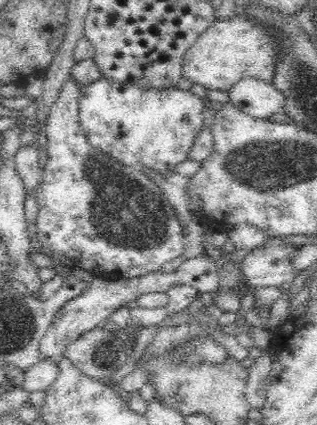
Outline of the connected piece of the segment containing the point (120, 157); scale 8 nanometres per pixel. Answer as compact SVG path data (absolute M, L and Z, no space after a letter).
M103 76L100 80L92 81L81 88L79 121L88 144L96 150L107 154L118 164L139 170L148 168L148 170L154 170L156 174L162 174L163 178L167 178L168 174L176 173L178 164L189 159L190 148L194 146L204 124L202 114L204 107L201 98L178 87L143 89L135 84L121 83Z

